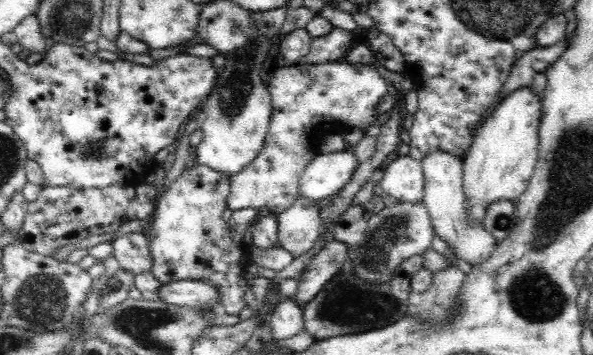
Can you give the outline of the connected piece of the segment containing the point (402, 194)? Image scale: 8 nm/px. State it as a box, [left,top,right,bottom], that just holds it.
[380,154,425,202]

